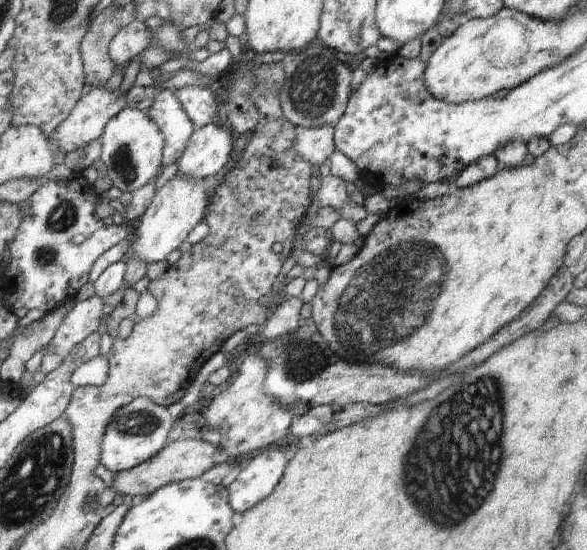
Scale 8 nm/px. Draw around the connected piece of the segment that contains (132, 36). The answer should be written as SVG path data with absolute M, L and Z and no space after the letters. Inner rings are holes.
M135 19L124 27L110 43L110 58L117 67L140 56L150 46L151 31L143 21Z

